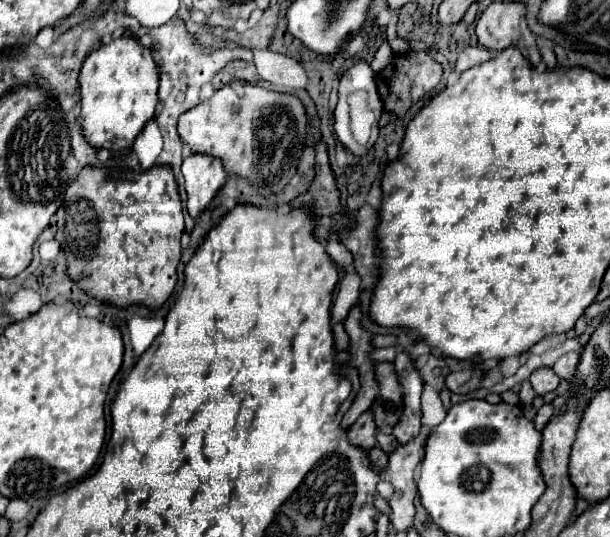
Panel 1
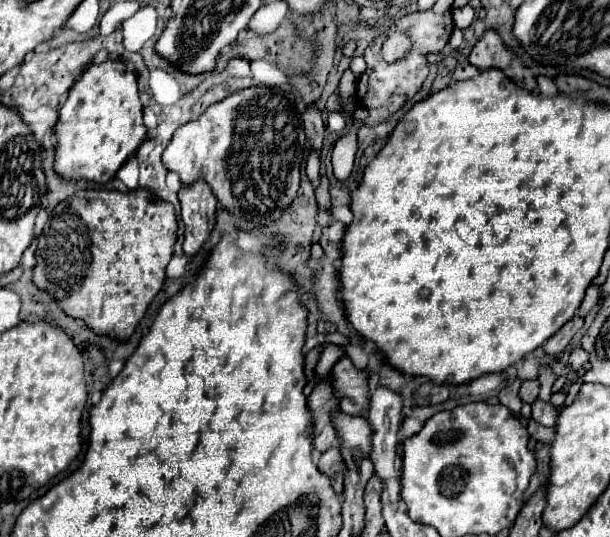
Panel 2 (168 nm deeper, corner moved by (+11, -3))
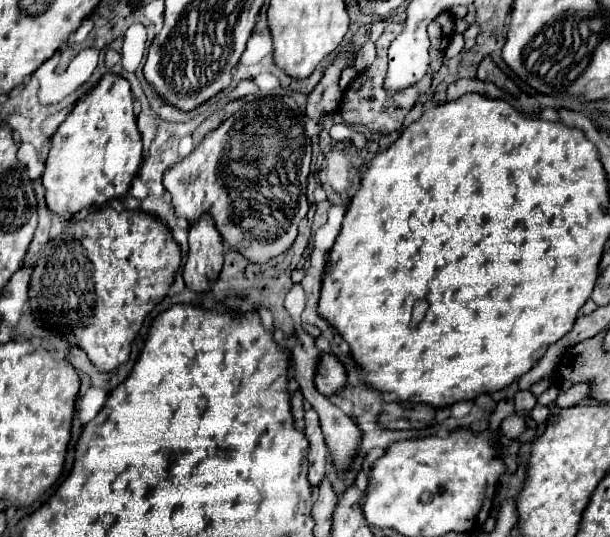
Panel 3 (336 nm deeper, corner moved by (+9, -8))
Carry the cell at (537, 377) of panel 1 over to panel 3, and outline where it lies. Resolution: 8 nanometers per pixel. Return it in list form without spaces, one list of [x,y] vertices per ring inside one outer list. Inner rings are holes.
[[[517,391],[515,395],[515,415],[529,415],[535,407],[537,397],[531,391]]]

